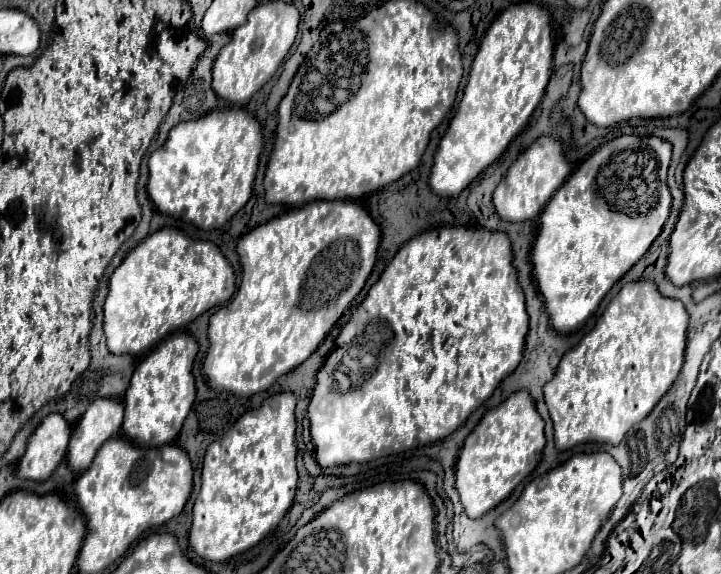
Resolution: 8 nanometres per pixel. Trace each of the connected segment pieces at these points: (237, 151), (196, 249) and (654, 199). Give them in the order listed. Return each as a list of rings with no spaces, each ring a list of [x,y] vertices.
[[[238,107],[214,109],[196,121],[178,123],[166,143],[152,153],[148,195],[162,213],[200,229],[222,227],[248,203],[262,151],[262,125],[252,113]]]
[[[174,227],[158,229],[134,247],[120,267],[110,277],[110,293],[104,303],[104,335],[110,353],[148,353],[158,339],[164,339],[172,329],[182,329],[208,309],[224,305],[234,293],[234,269],[222,251],[210,241],[194,241]]]
[[[622,135],[592,153],[548,201],[540,215],[540,231],[534,243],[532,263],[554,331],[566,335],[584,325],[586,319],[598,311],[600,301],[612,285],[650,249],[652,241],[660,235],[672,203],[672,195],[666,185],[670,155],[672,145],[666,139]]]

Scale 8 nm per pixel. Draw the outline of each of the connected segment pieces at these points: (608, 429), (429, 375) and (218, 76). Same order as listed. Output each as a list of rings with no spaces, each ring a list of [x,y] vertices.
[[[652,279],[626,283],[620,293],[606,305],[596,327],[574,349],[564,353],[556,375],[544,385],[544,399],[554,423],[556,447],[566,451],[578,443],[588,441],[618,445],[628,429],[640,423],[676,381],[684,361],[686,329],[688,313],[682,301],[660,295]]]
[[[434,227],[402,245],[396,257],[388,263],[378,283],[372,285],[362,305],[356,309],[352,319],[340,331],[336,339],[336,349],[328,355],[326,363],[318,371],[318,381],[312,393],[312,401],[308,405],[310,417],[310,433],[316,445],[316,461],[320,467],[334,467],[346,463],[366,463],[378,457],[388,457],[394,453],[402,453],[414,449],[424,443],[436,443],[450,433],[454,433],[468,415],[482,405],[498,387],[498,383],[508,377],[518,363],[522,361],[522,349],[528,333],[528,313],[524,305],[524,293],[518,285],[518,273],[512,265],[512,243],[506,233],[488,231],[480,227]]]
[[[270,1],[254,7],[246,17],[246,23],[232,33],[232,41],[220,49],[220,55],[214,61],[212,85],[218,97],[234,105],[246,105],[288,55],[298,33],[298,21],[300,13],[292,3]]]

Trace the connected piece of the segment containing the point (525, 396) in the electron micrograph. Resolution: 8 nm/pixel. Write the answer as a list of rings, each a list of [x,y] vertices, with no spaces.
[[[516,391],[502,405],[490,409],[488,417],[484,415],[480,423],[474,427],[474,431],[466,437],[466,445],[462,447],[456,463],[456,489],[460,493],[460,501],[464,505],[466,515],[470,519],[478,519],[486,515],[490,509],[494,509],[496,505],[500,505],[536,469],[544,445],[546,445],[544,421],[538,415],[536,405],[528,391]]]

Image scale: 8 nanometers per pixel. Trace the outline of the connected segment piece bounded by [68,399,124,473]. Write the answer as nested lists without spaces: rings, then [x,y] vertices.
[[[98,399],[90,403],[82,419],[72,431],[68,447],[68,463],[76,473],[90,467],[96,451],[110,437],[118,435],[124,419],[124,405],[116,399]]]

